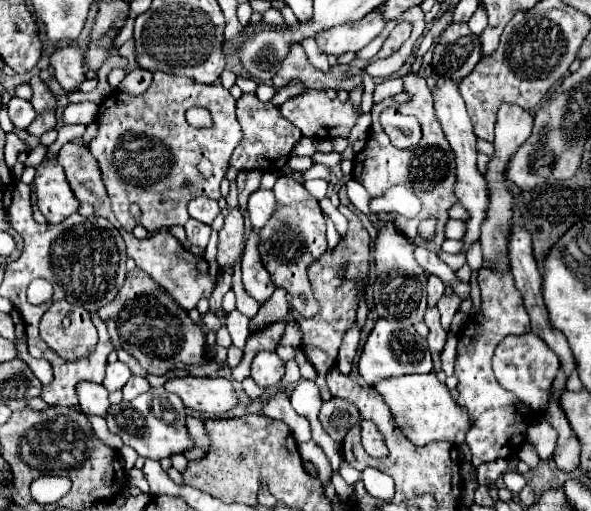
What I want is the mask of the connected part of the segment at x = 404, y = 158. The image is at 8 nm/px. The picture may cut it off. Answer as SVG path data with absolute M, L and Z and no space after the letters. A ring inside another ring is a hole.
M421 73L405 75L403 77L403 89L409 93L409 101L407 103L396 106L397 101L385 99L381 103L373 105L373 111L371 111L373 125L369 129L365 147L353 159L353 177L371 193L371 197L383 195L393 185L405 185L405 187L413 189L413 193L423 203L423 211L415 219L397 217L397 225L407 237L411 237L415 241L415 245L425 245L429 251L439 253L441 251L441 243L445 241L445 223L449 221L449 209L457 203L455 201L455 153L451 153L451 145L449 145L447 137L443 135L441 125L437 123L437 119L433 115L433 97L431 97L431 91L427 87L425 75L421 75ZM395 106L400 108L400 112L404 115L417 117L417 121L421 123L423 139L411 149L395 149L391 145L388 135L381 129L379 122L381 112L386 107ZM429 215L437 217L437 237L433 241L421 241L417 237L417 225L423 219L427 219Z

